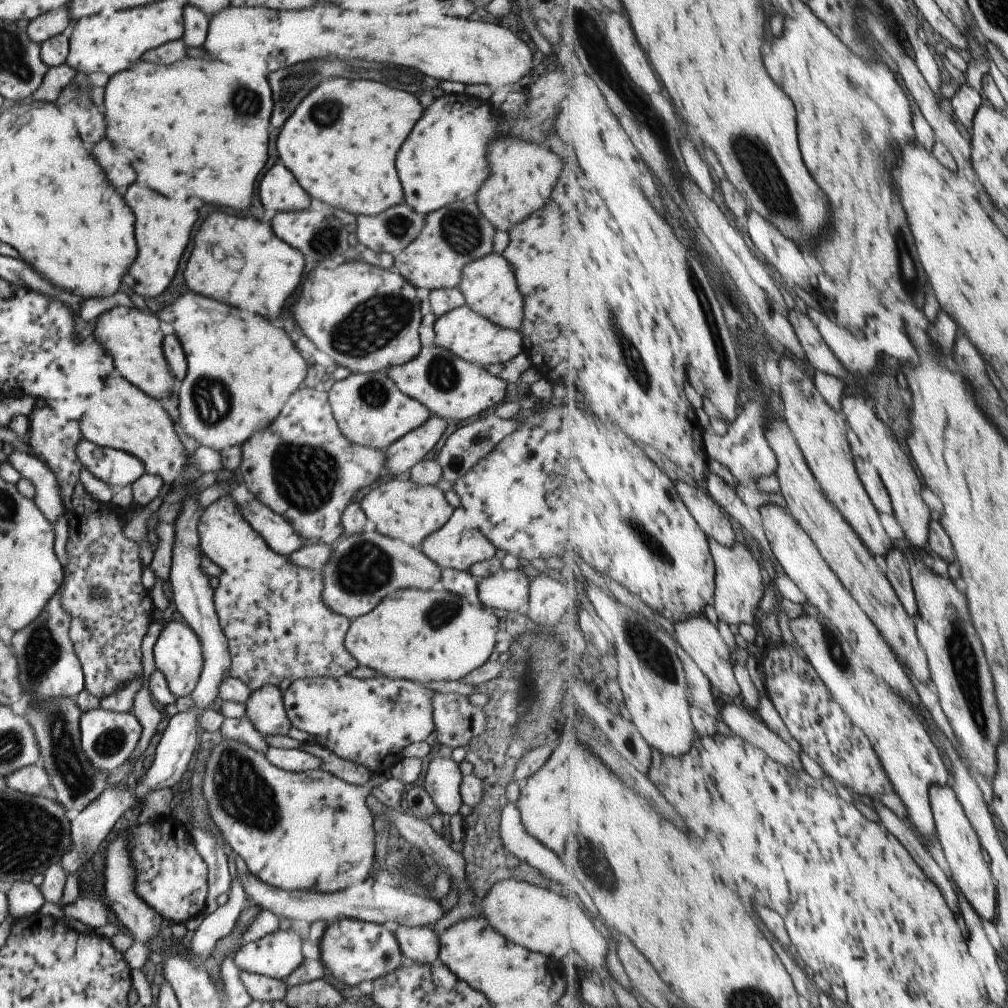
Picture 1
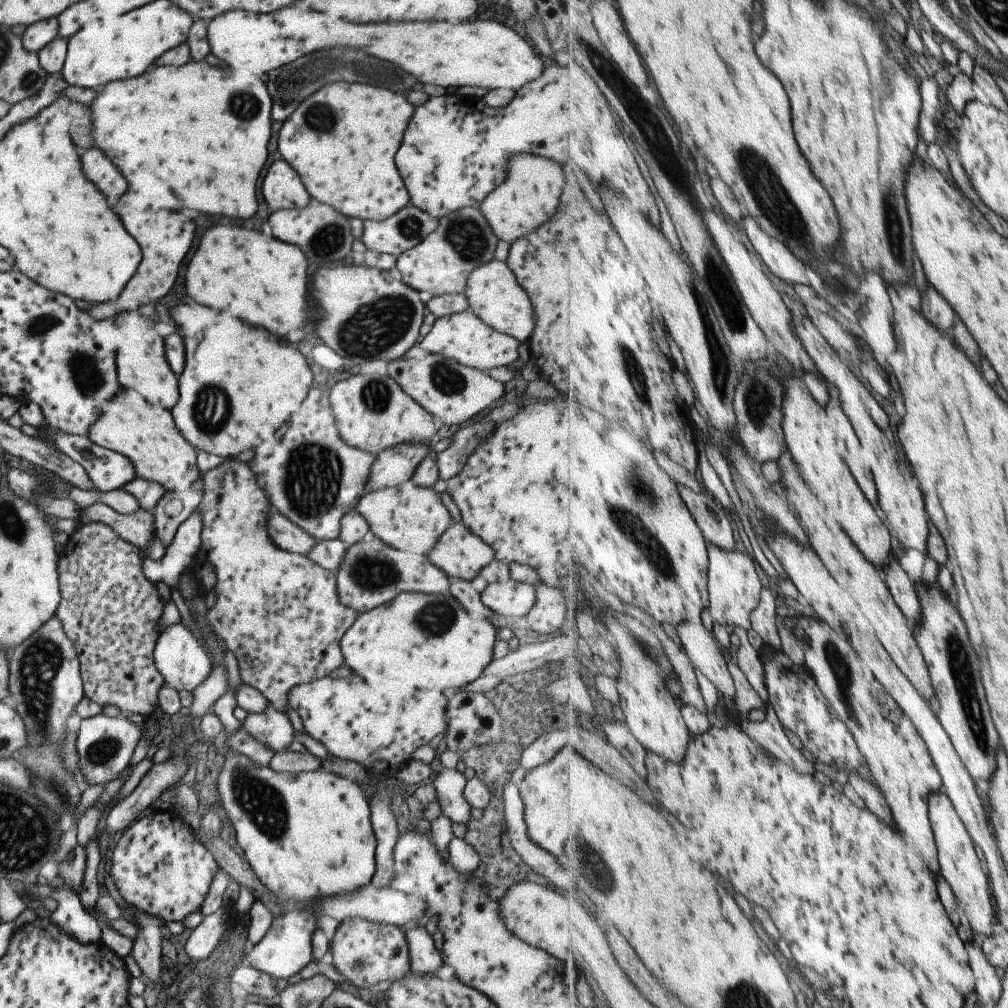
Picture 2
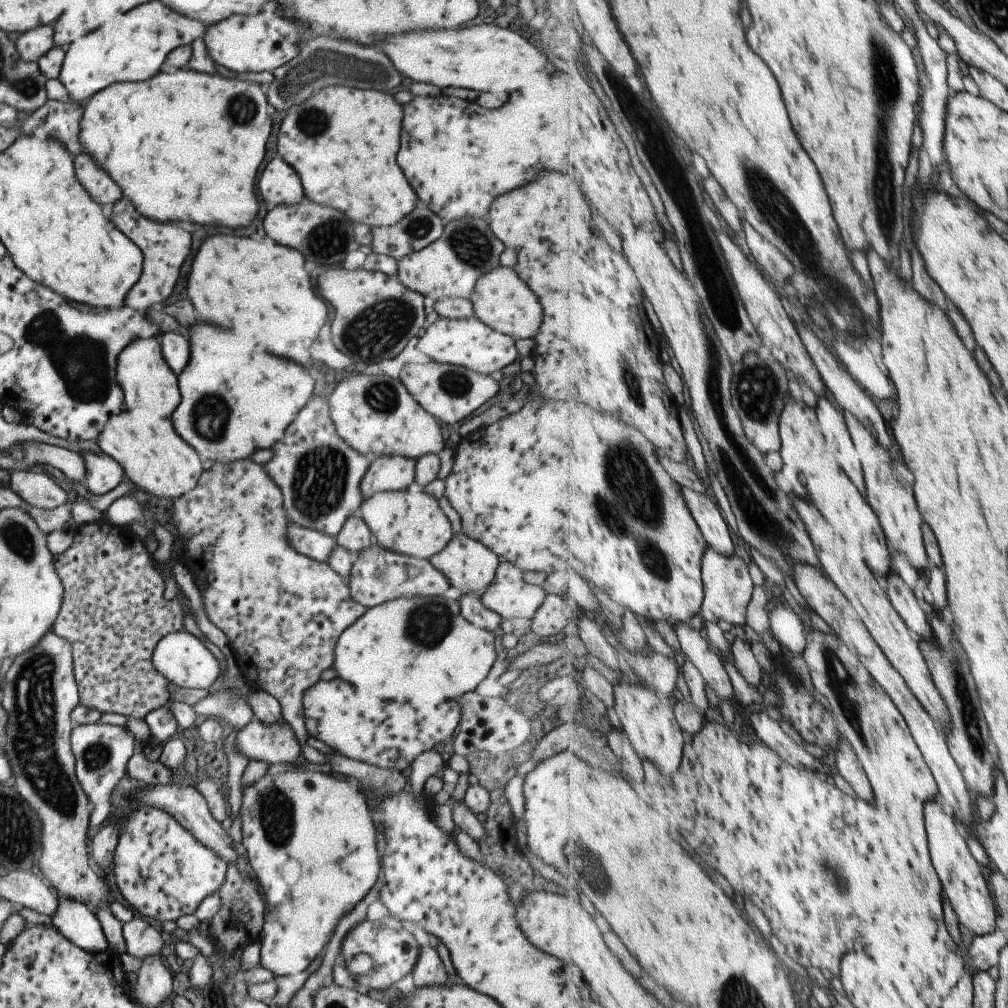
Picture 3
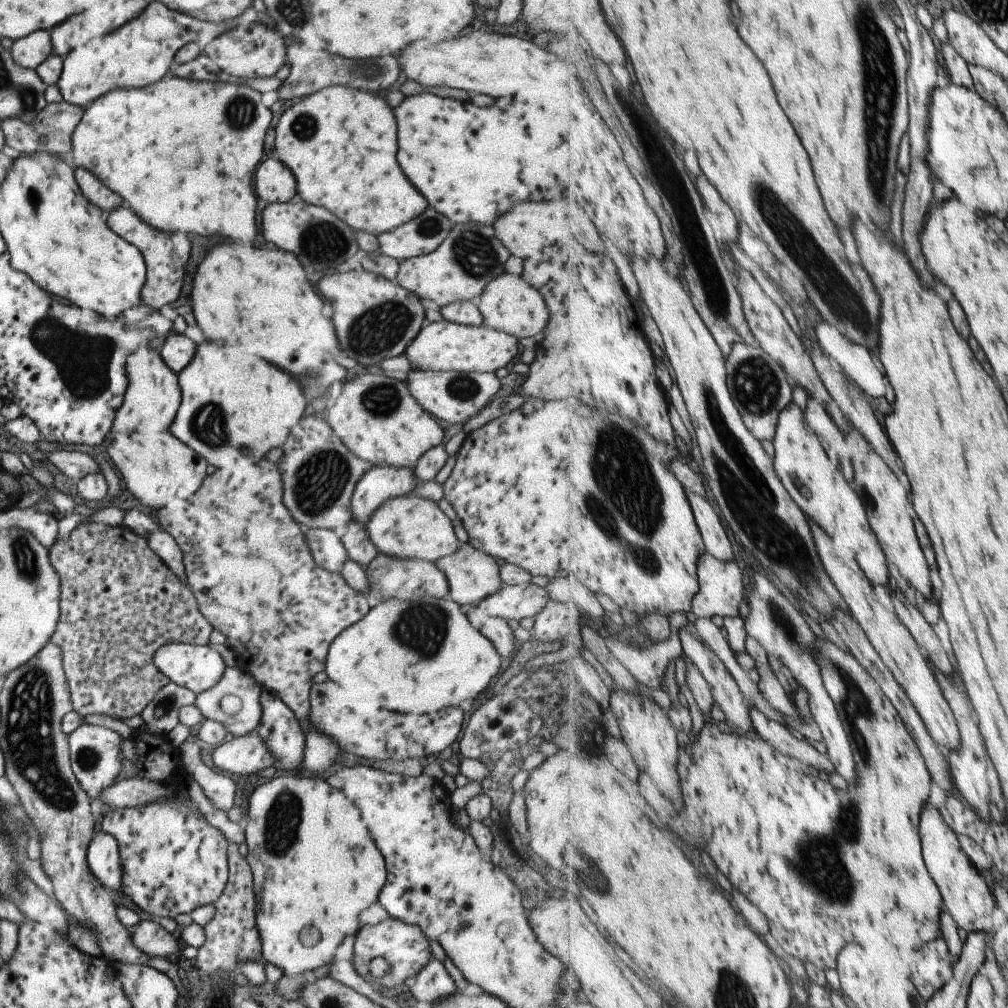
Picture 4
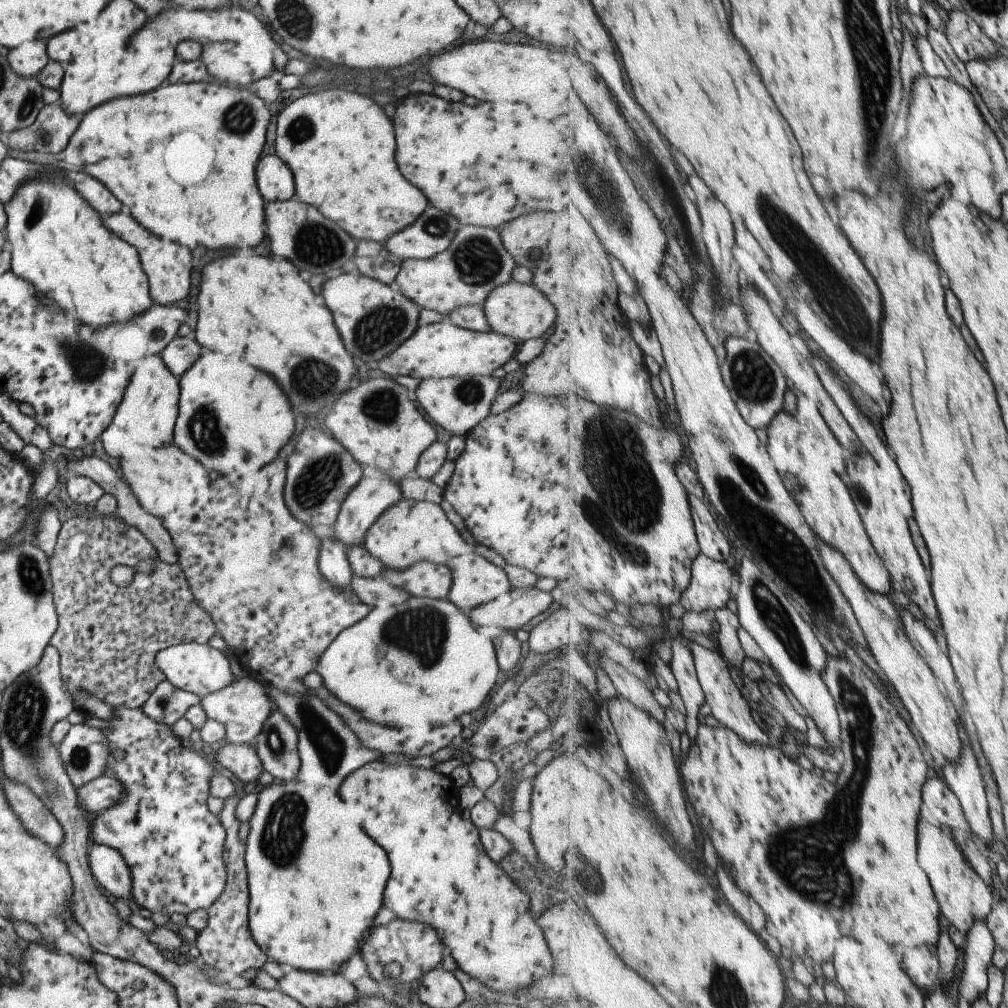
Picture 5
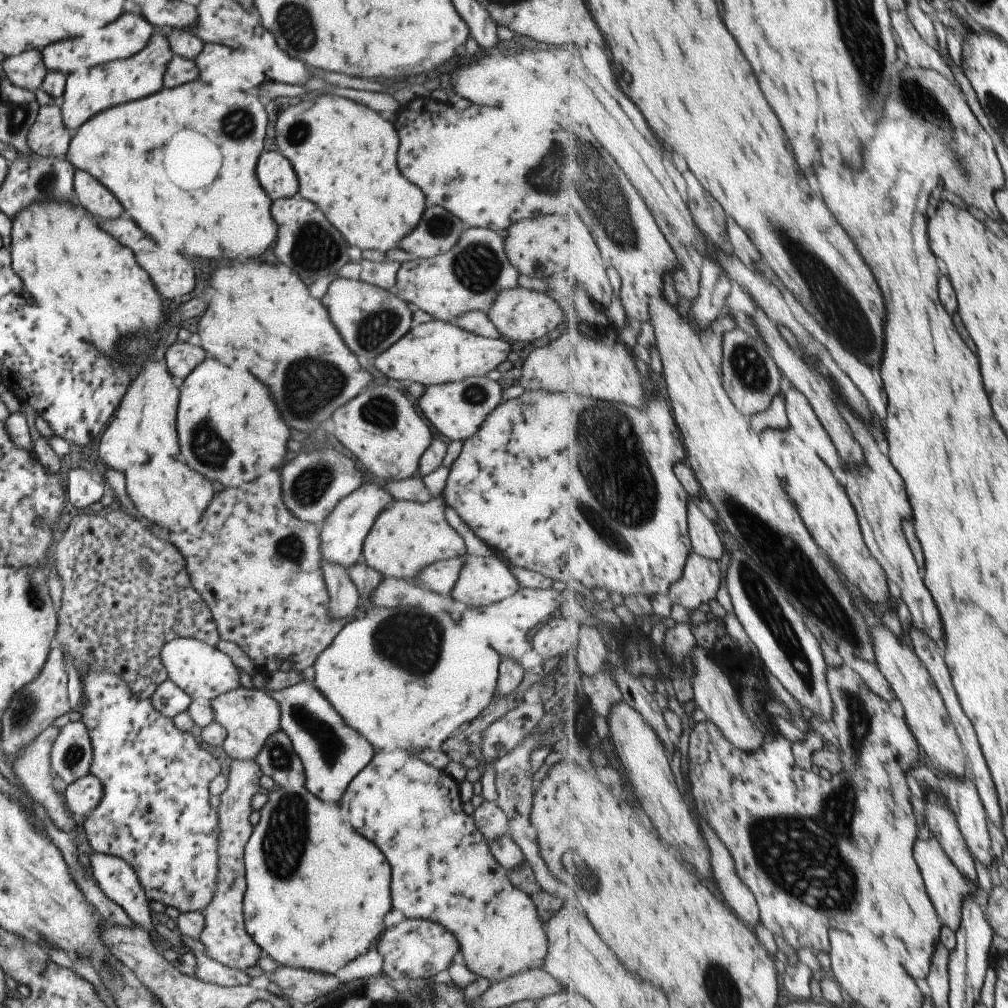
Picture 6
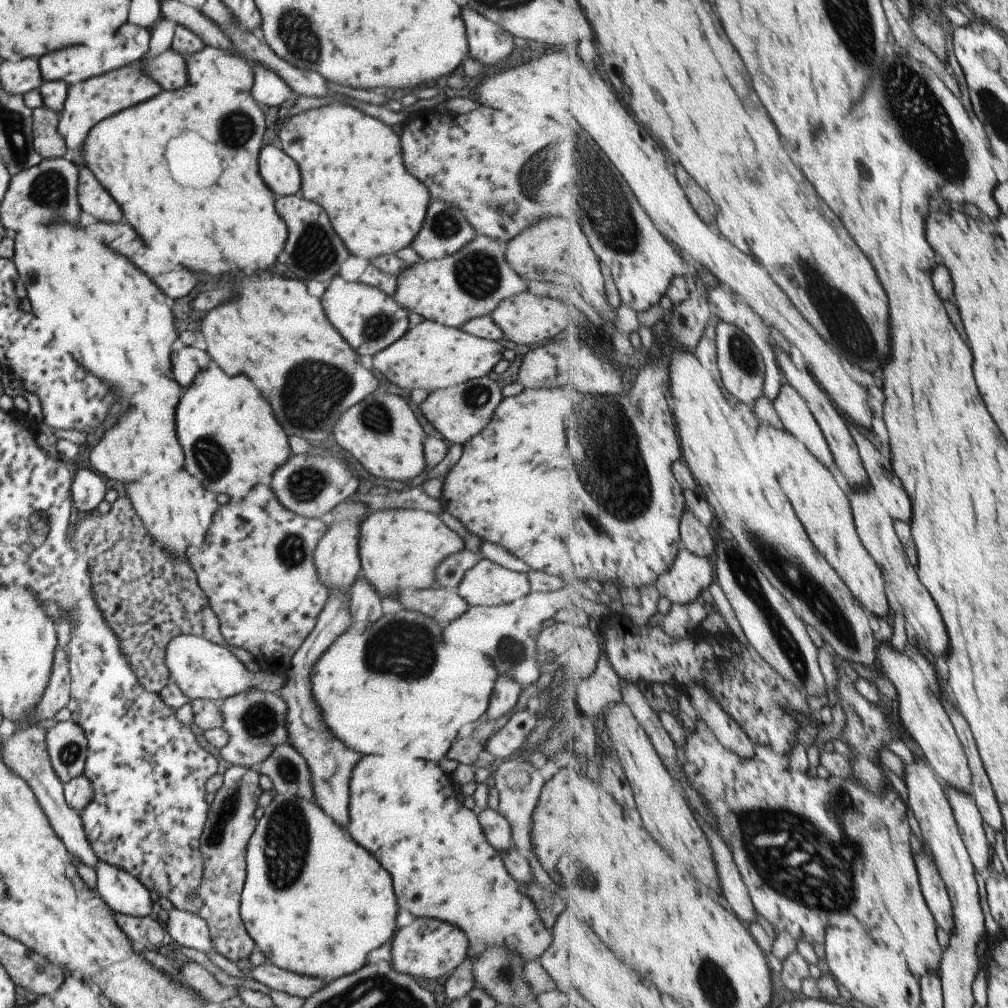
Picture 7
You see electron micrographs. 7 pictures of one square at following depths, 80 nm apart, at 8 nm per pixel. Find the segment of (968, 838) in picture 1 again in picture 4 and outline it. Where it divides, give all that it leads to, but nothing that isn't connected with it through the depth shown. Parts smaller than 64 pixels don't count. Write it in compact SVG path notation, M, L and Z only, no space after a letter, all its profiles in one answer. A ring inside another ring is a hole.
M929 803L924 807L920 831L927 868L942 892L944 906L947 906L956 923L966 932L993 931L993 910L998 904L995 904L995 896L987 884L987 878L981 876L981 872L965 854L957 832L949 826L937 806Z

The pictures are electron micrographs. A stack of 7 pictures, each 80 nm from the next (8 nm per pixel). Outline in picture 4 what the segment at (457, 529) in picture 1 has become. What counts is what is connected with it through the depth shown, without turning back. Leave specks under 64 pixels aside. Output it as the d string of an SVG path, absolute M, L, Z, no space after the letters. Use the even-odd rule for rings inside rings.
M467 542L460 544L452 554L436 559L434 564L437 569L444 573L452 602L460 607L476 604L501 588L500 570L495 560L496 558L476 550Z

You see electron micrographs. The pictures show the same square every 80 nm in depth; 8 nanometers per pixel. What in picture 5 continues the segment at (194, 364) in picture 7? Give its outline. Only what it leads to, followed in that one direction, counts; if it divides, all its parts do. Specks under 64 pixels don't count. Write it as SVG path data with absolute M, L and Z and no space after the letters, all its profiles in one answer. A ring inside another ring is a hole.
M175 336L161 350L161 360L169 368L169 372L173 372L173 376L179 378L189 365L193 364L199 352L201 348L191 338Z

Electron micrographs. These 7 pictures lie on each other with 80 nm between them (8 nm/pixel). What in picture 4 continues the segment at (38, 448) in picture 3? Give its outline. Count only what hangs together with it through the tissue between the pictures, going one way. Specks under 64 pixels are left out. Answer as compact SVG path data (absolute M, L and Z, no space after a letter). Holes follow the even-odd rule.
M59 449L47 452L45 458L62 476L74 482L90 473L101 473L98 464L88 454Z

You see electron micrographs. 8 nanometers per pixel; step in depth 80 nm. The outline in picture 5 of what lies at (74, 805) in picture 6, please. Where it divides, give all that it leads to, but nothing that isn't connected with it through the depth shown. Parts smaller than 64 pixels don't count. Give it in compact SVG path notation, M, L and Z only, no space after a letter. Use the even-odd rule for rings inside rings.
M101 775L76 788L78 805L96 816L124 798L124 786L113 775Z

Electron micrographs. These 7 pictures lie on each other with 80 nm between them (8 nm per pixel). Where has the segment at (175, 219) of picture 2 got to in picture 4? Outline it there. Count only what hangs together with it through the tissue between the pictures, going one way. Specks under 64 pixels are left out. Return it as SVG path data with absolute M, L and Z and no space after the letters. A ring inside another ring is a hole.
M119 206L111 210L107 216L107 226L123 240L131 242L143 256L145 286L141 286L141 302L149 308L159 308L163 304L169 304L169 284L173 284L173 280L183 280L183 268L187 262L187 244L189 244L187 238L173 232L151 230L127 206Z

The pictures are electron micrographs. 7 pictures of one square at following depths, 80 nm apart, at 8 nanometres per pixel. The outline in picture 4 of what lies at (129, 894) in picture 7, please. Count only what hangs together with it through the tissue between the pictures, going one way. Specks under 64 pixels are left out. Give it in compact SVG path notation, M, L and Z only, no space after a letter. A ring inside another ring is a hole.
M93 832L87 846L86 861L89 870L99 882L110 890L120 888L122 868L119 862L117 842L113 836Z

